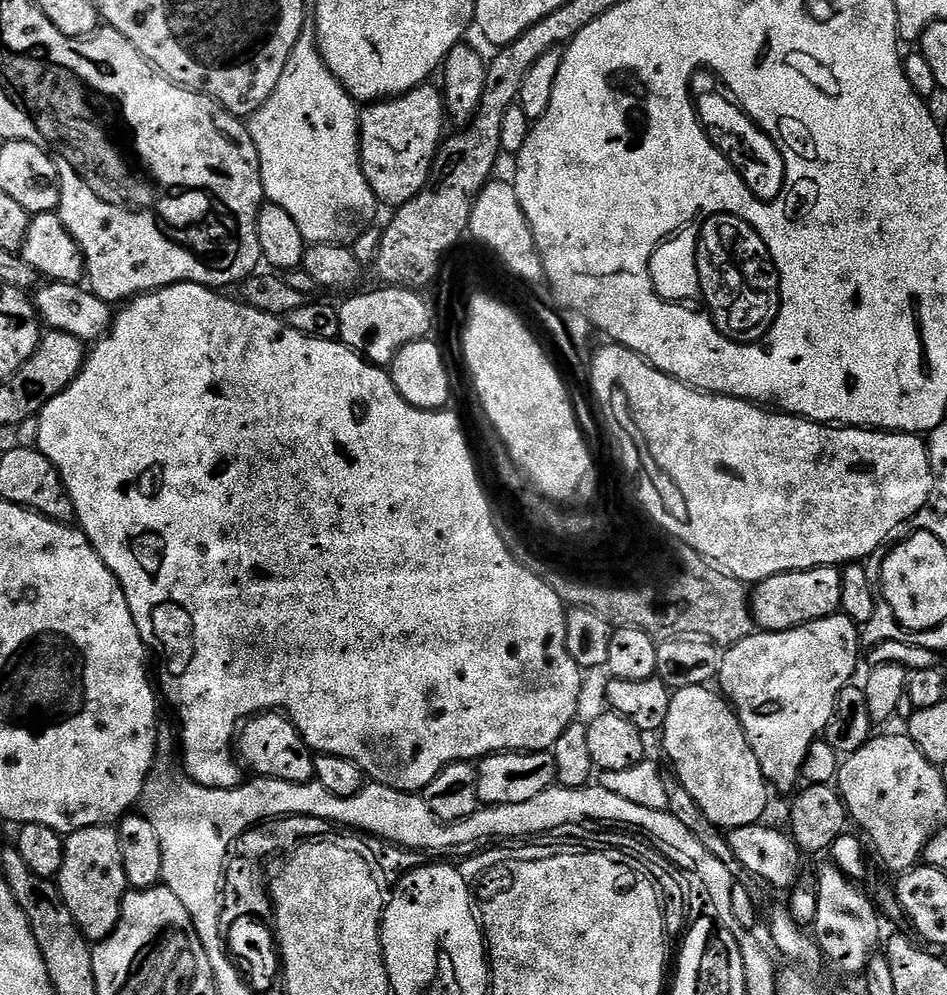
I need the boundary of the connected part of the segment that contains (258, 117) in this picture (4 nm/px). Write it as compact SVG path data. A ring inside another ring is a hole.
M306 26L290 50L282 78L274 94L247 121L248 133L258 150L260 177L267 203L282 206L294 218L305 245L353 243L360 220L368 220L378 209L378 201L360 165L360 113L357 101L334 78L320 53L315 27Z

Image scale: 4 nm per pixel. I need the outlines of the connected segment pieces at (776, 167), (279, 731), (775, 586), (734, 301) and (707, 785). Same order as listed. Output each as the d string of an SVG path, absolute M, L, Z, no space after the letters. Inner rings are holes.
M723 91L702 94L695 105L705 134L734 166L750 192L764 203L776 200L784 192L785 186L785 159L777 144L744 113L735 99L729 98Z
M279 710L261 712L243 725L238 736L238 756L245 765L248 763L256 771L253 773L260 778L306 784L316 774L316 762L312 749L304 741L295 724Z
M829 566L811 568L805 572L787 572L760 581L750 592L753 621L763 631L781 632L837 615L842 602L840 573L839 567Z
M712 216L699 243L702 290L710 302L712 321L737 343L763 339L780 312L780 276L761 236L736 216Z
M702 684L680 686L673 691L670 702L670 714L666 714L666 722L662 729L664 736L664 752L672 763L675 779L690 790L690 798L702 806L706 818L725 830L738 826L759 824L765 819L764 811L768 808L768 792L770 785L762 774L762 766L746 738L740 717L735 708L719 691Z

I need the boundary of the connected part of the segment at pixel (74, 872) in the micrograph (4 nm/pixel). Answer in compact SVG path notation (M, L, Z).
M99 824L67 833L58 883L62 898L70 906L70 914L74 914L74 922L78 922L84 937L89 942L105 940L118 926L124 893L129 891L116 828Z

